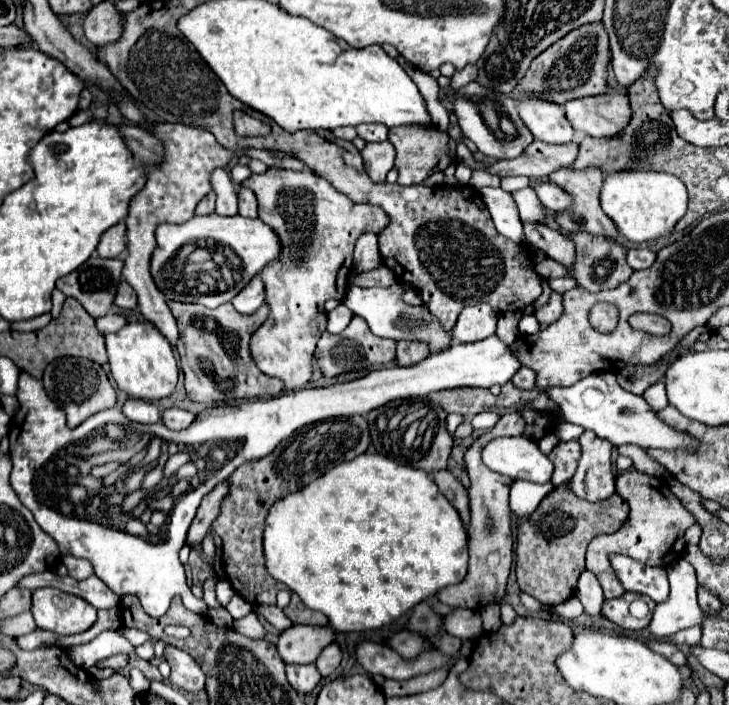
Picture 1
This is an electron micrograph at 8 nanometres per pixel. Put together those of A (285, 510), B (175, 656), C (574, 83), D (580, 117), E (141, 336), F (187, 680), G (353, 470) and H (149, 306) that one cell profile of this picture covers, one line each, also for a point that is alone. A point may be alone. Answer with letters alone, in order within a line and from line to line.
A G
B F
C
D
E
H

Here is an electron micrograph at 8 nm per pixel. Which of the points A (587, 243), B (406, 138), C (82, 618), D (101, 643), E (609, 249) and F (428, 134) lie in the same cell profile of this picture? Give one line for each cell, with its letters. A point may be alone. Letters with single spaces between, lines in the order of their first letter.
A E
B F
C
D

